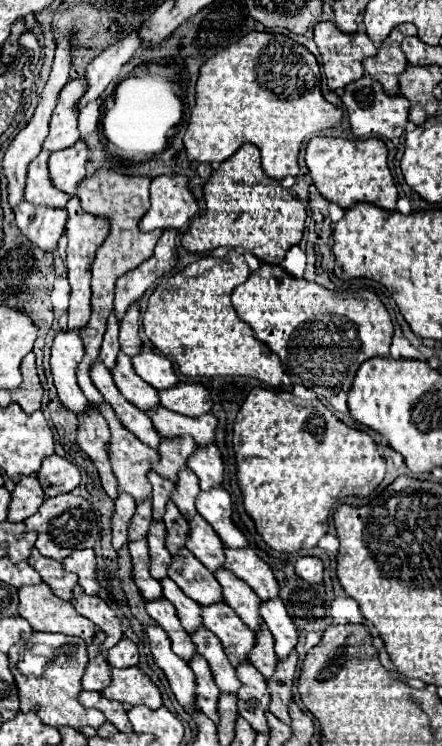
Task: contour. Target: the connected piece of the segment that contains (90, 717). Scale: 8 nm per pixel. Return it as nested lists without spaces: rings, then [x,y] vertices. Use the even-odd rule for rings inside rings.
[[[33,633],[33,639],[37,643],[49,643],[51,647],[57,649],[57,657],[49,665],[49,671],[45,671],[45,679],[25,679],[23,675],[13,675],[17,683],[17,693],[19,693],[19,711],[31,711],[35,709],[43,725],[49,727],[63,727],[69,725],[73,729],[79,729],[83,725],[91,727],[101,727],[105,723],[105,717],[97,709],[87,709],[77,703],[77,695],[81,693],[81,675],[85,673],[85,663],[87,663],[87,643],[77,637],[61,635],[61,633]]]

